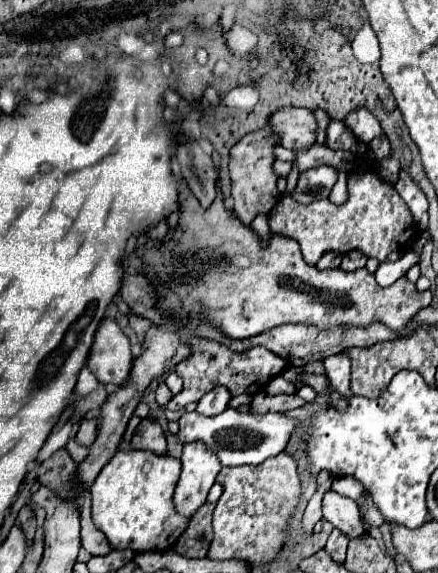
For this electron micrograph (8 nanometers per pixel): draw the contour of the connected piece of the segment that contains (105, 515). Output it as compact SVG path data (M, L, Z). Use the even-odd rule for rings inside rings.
M137 449L117 451L113 455L89 489L93 523L107 535L113 549L131 549L137 553L165 551L177 543L189 523L187 517L175 511L171 501L179 473L181 461L169 455L159 457Z

